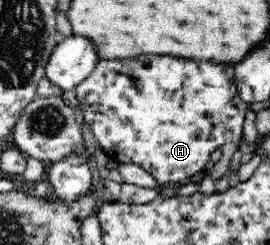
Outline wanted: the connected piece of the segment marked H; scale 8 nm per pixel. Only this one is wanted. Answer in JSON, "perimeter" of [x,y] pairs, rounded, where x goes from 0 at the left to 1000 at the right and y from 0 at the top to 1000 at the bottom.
{"perimeter":[[[515,224],[507,233],[478,233],[463,241],[419,241],[404,249],[370,245],[341,290],[330,314],[319,314],[285,355],[274,355],[274,376],[285,412],[296,420],[296,445],[315,469],[315,498],[337,522],[348,563],[359,567],[363,592],[407,641],[411,653],[444,665],[507,665],[522,673],[544,706],[556,706],[589,751],[656,747],[656,739],[685,739],[700,722],[715,722],[737,698],[763,698],[781,673],[781,624],[796,608],[811,608],[826,584],[870,584],[889,576],[900,555],[900,506],[907,469],[930,429],[907,420],[881,384],[867,335],[870,261],[815,257],[781,249],[726,249],[696,237],[663,237],[626,224]]]}

